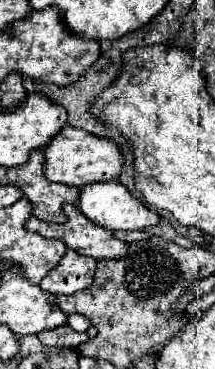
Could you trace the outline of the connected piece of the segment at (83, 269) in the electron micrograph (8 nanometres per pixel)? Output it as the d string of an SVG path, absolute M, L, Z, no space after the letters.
M70 249L60 259L60 263L52 271L48 271L40 287L56 295L74 295L76 291L88 289L94 283L94 271L96 259L78 255L76 251Z

